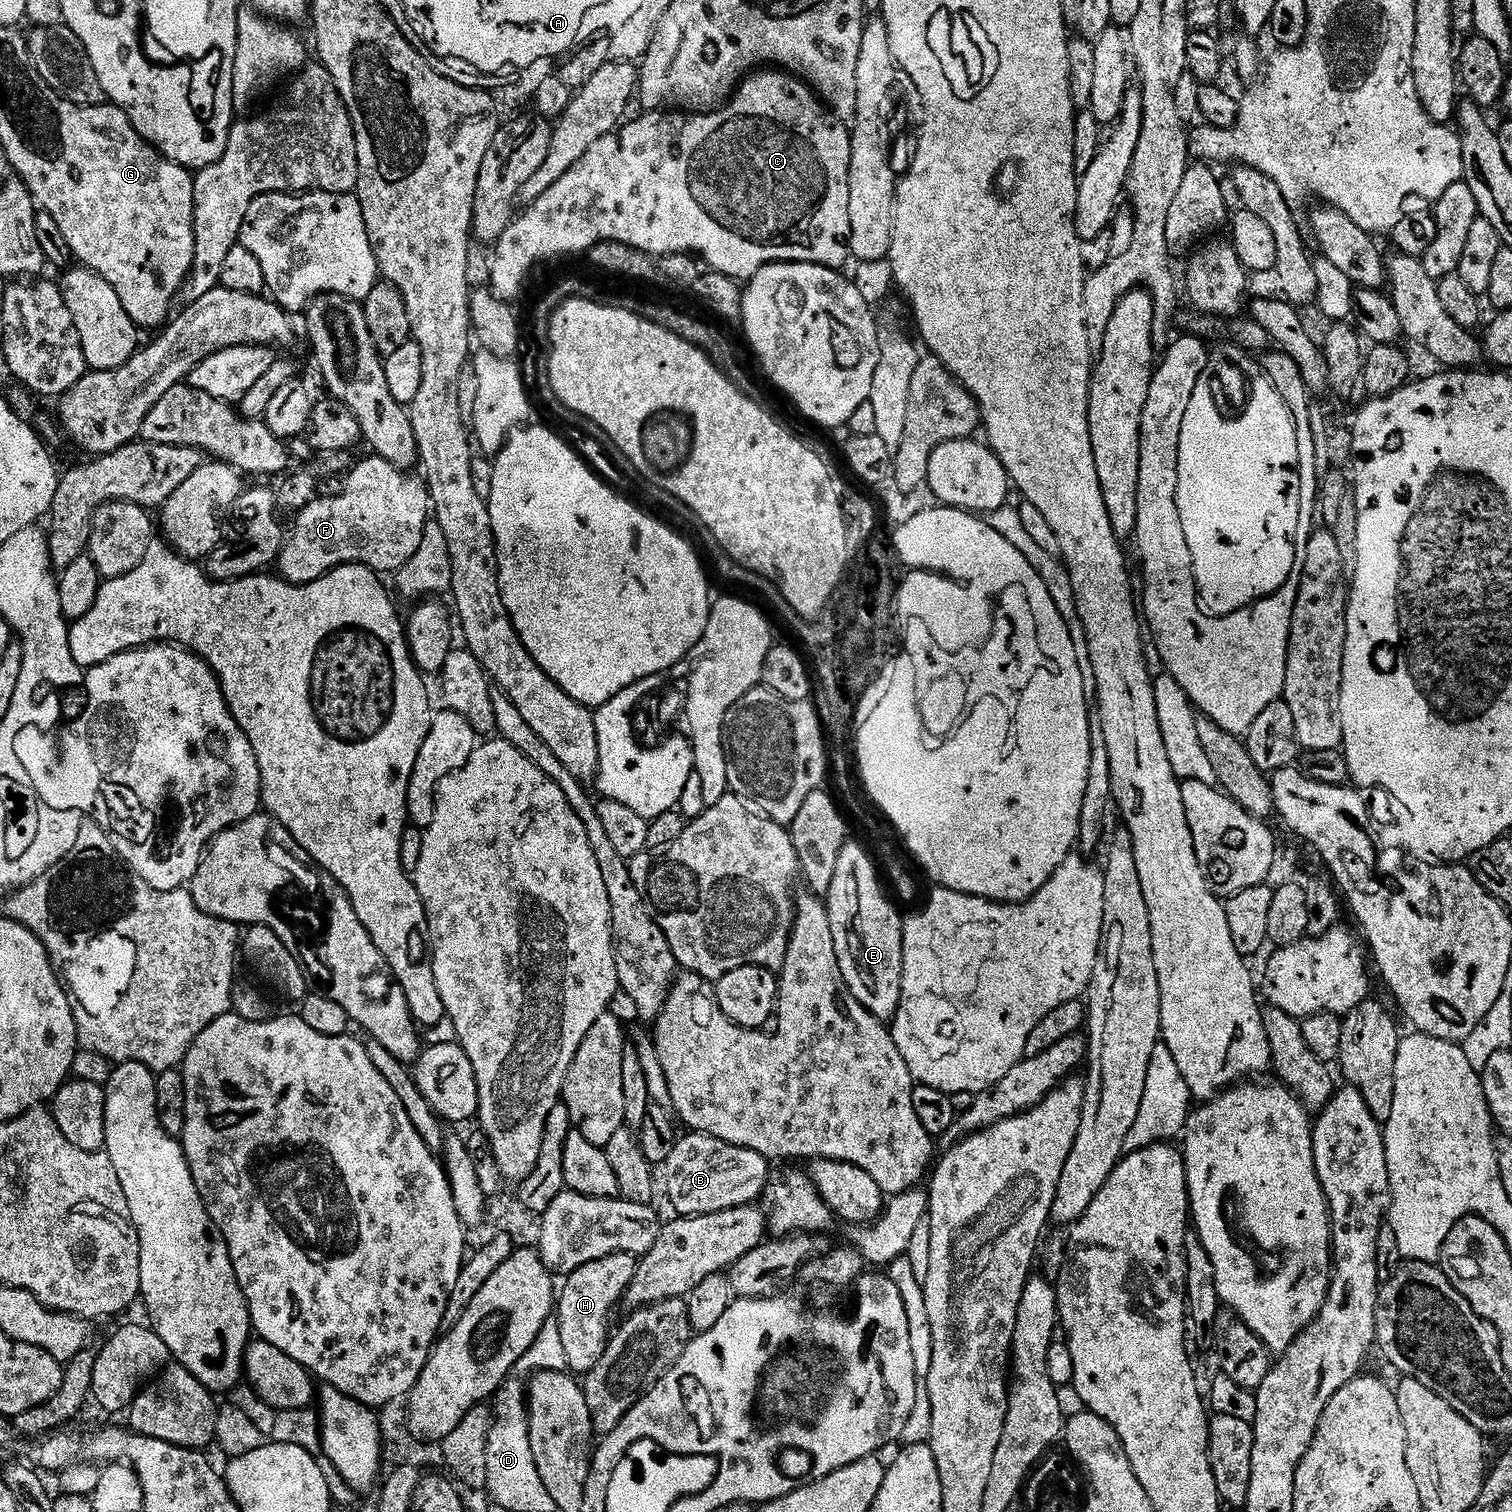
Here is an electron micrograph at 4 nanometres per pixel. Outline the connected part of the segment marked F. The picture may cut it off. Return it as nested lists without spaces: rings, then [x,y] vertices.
[[[368,454],[365,460],[357,459],[353,463],[350,471],[345,479],[345,489],[342,494],[337,497],[322,497],[312,500],[310,506],[306,506],[301,512],[295,513],[294,520],[296,525],[290,528],[287,533],[284,545],[280,551],[280,557],[276,559],[274,568],[281,580],[289,580],[292,584],[309,584],[318,578],[322,578],[327,572],[333,572],[335,568],[341,568],[343,564],[363,564],[366,568],[371,568],[377,574],[395,574],[402,566],[406,566],[406,562],[410,562],[410,558],[414,558],[414,554],[418,551],[418,546],[422,546],[422,534],[426,530],[430,519],[430,501],[428,499],[428,485],[419,475],[409,474],[405,469],[396,468],[393,464],[375,454]]]

